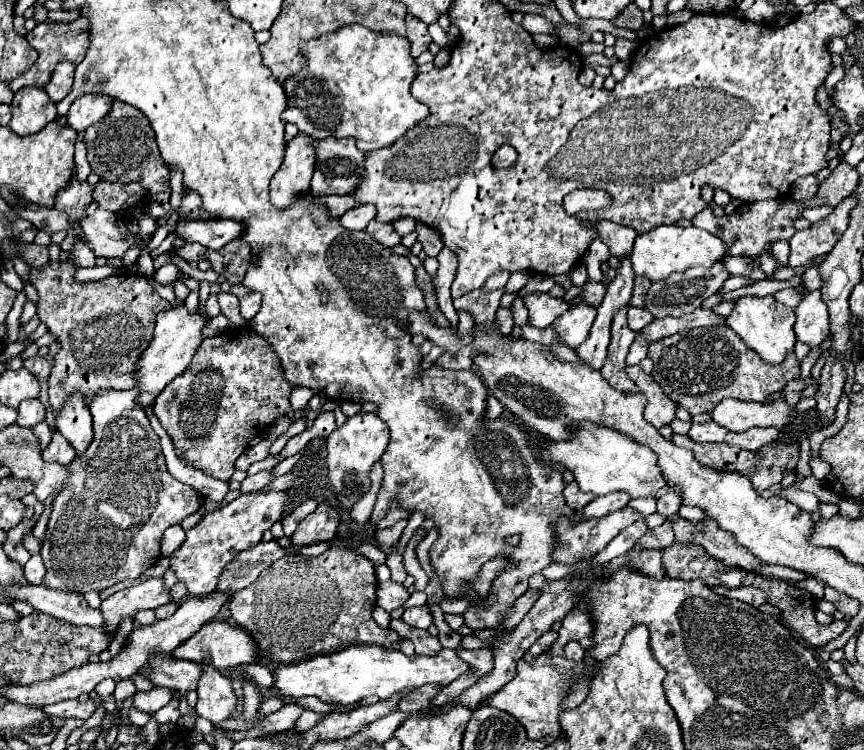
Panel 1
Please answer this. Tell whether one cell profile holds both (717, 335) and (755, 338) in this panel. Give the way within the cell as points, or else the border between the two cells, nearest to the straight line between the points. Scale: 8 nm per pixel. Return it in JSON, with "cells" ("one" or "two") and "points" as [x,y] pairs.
{"cells":"two","points":[[725,325],[734,330],[744,340],[748,348],[757,352],[762,357],[762,360],[768,363]]}

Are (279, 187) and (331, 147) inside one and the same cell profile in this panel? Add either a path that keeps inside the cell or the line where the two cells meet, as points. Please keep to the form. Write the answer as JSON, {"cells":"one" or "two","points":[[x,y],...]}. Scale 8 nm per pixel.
{"cells":"two","points":[[311,193],[310,188],[315,164],[315,150],[313,145],[311,145],[311,141],[314,140]]}

